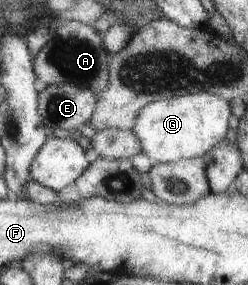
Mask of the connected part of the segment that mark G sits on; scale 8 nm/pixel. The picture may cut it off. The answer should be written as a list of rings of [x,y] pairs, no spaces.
[[[200,91],[194,94],[157,100],[146,105],[137,117],[133,133],[140,139],[142,153],[159,163],[176,162],[182,159],[204,157],[228,133],[232,111],[230,101]]]

